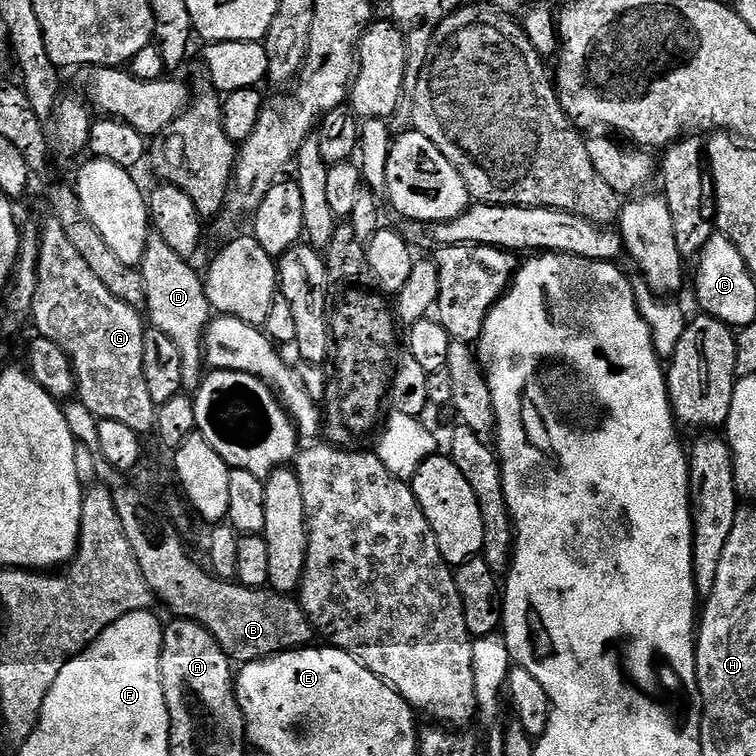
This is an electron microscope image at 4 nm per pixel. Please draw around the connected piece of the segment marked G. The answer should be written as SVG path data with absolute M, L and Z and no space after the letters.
M48 218L43 221L43 232L41 234L41 254L38 258L37 266L38 286L34 295L33 310L31 316L31 323L36 324L36 332L44 336L50 342L54 342L60 347L64 353L70 358L72 369L76 375L76 382L78 385L78 400L86 406L86 410L90 410L90 414L94 414L96 419L113 420L114 422L122 422L126 426L130 426L130 430L141 434L147 434L148 431L155 429L158 424L158 405L150 398L150 390L146 386L146 378L144 377L144 334L146 331L146 320L143 315L135 307L128 305L126 302L119 300L114 294L106 288L105 283L101 281L90 270L89 264L84 258L74 250L73 243L69 238L66 238L66 233L58 220L55 218Z

